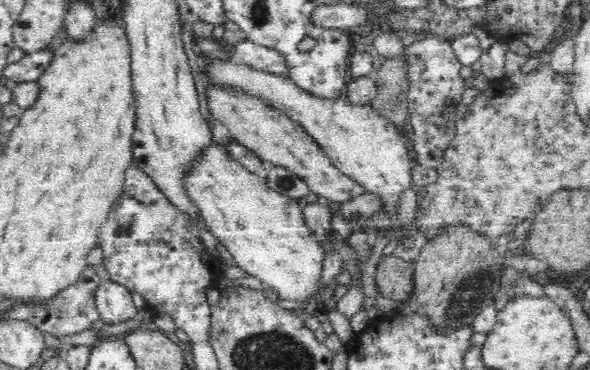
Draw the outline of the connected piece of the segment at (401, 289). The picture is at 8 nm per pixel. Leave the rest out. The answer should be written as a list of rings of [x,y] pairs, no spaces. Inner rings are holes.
[[[393,253],[390,257],[382,257],[375,281],[381,296],[397,303],[406,301],[416,287],[414,262],[404,261]]]

